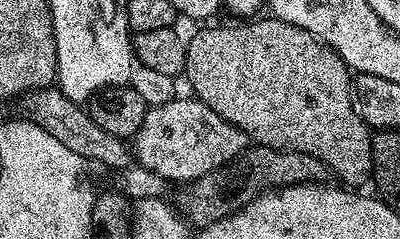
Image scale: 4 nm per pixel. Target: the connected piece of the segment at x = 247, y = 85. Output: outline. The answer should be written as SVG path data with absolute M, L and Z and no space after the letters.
M273 17L255 18L253 21L246 21L243 27L210 27L214 25L206 25L203 31L198 31L194 36L189 36L186 44L186 69L185 78L190 78L190 87L193 94L204 105L208 105L208 109L212 109L224 121L228 121L231 127L240 129L246 134L247 140L251 144L259 147L267 147L268 149L276 149L277 151L295 151L296 153L308 153L308 157L316 157L326 167L327 172L339 175L341 182L350 189L362 189L365 183L371 182L374 174L374 141L372 138L371 128L367 127L362 116L358 114L356 106L356 95L352 90L352 72L346 66L346 62L335 53L326 43L321 43L312 33L308 33L304 29L300 29L296 25L292 25L283 19L275 19Z

